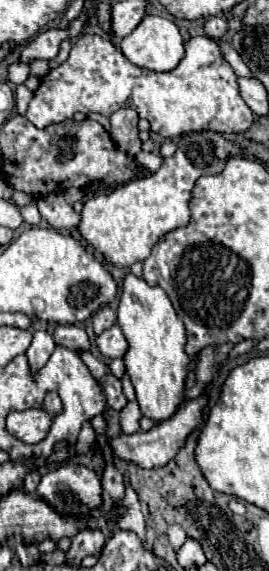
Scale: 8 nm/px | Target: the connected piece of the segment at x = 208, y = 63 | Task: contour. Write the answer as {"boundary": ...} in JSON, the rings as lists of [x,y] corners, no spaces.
{"boundary":[[[83,34],[75,40],[71,46],[69,58],[51,70],[47,76],[41,78],[39,90],[29,102],[27,108],[27,120],[33,122],[37,128],[45,128],[49,124],[59,124],[67,118],[73,118],[75,112],[99,112],[103,116],[111,116],[119,108],[133,108],[137,114],[145,120],[149,120],[151,130],[163,138],[179,138],[189,132],[201,132],[201,130],[213,130],[219,134],[241,134],[249,130],[253,124],[253,112],[245,104],[245,100],[239,96],[239,86],[237,86],[237,76],[231,70],[231,66],[225,62],[219,46],[215,40],[207,36],[193,36],[185,40],[185,56],[179,62],[175,70],[169,72],[151,72],[147,68],[139,68],[131,64],[123,52],[109,40],[109,36],[99,36],[99,34]]]}

